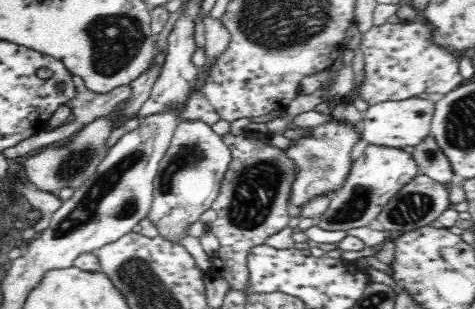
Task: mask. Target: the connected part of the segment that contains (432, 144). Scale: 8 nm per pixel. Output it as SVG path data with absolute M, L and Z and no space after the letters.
M432 136L424 137L418 145L408 147L406 151L413 155L422 173L438 181L438 184L446 186L456 179L448 158Z

